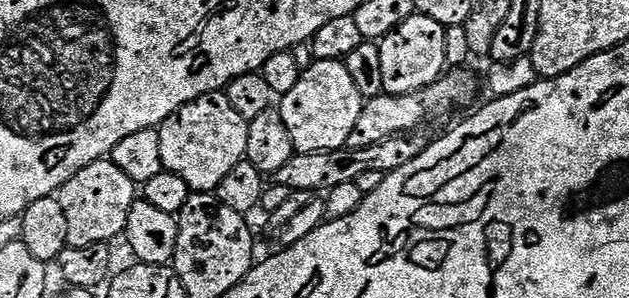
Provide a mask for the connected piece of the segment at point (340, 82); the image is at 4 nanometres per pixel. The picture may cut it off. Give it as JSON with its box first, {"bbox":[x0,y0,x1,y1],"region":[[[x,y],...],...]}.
{"bbox":[278,60,366,153],"region":[[[315,60],[308,70],[301,72],[298,83],[279,98],[278,108],[286,131],[290,131],[292,148],[297,153],[334,151],[348,145],[350,135],[362,115],[366,98],[354,87],[350,71],[343,61]]]}

